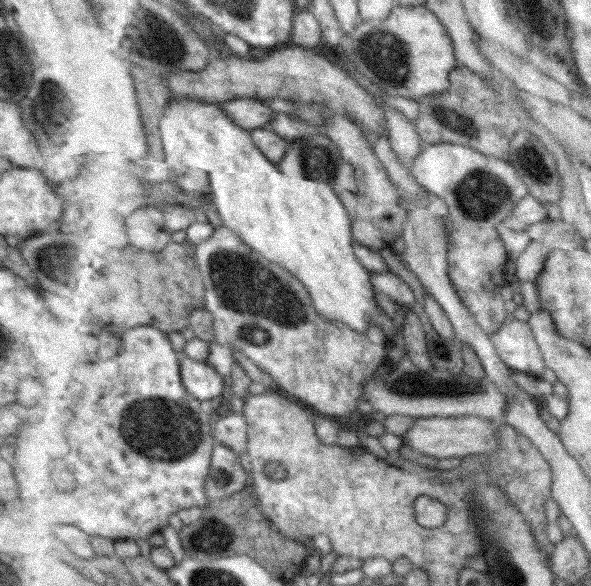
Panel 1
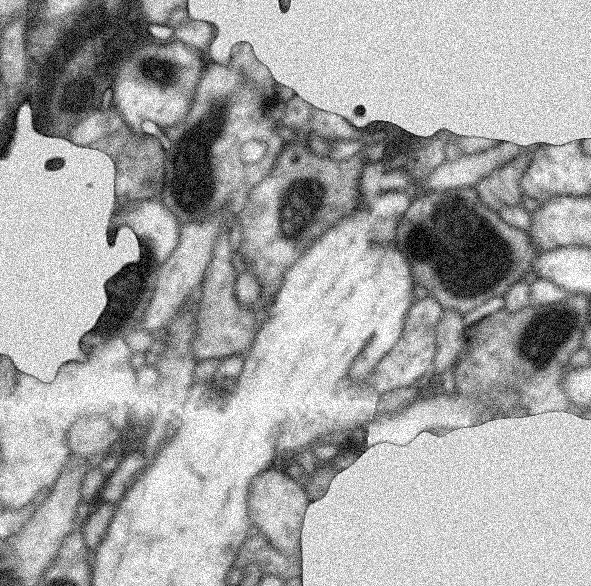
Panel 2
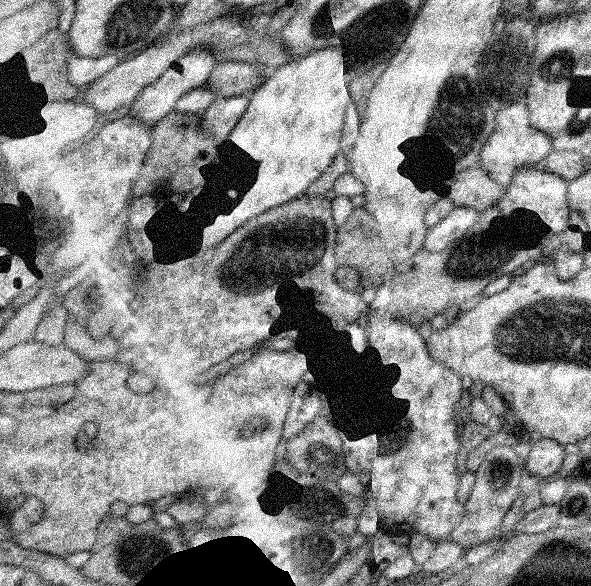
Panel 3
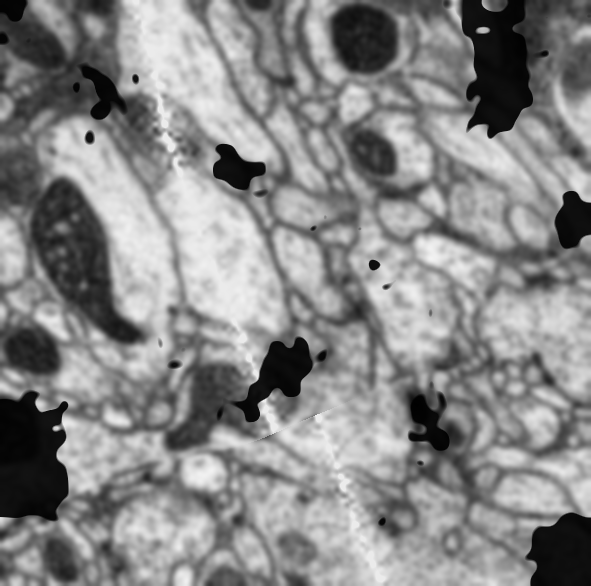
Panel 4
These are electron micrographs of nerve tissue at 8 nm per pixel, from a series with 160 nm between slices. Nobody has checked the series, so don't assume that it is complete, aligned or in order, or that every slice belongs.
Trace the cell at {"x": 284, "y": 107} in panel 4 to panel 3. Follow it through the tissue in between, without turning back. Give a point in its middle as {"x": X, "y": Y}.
{"x": 191, "y": 71}

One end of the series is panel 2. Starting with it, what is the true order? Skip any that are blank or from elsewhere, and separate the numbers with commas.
2, 1, 3, 4

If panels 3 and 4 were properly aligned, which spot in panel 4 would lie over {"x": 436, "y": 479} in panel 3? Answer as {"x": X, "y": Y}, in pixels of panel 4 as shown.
{"x": 120, "y": 562}

